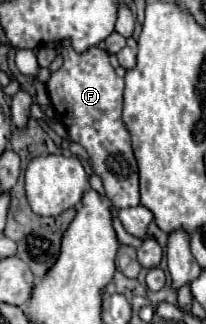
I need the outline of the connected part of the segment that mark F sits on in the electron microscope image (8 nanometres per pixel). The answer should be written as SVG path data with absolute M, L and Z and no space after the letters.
M64 39L62 57L64 57L62 67L52 73L46 85L58 121L62 121L64 127L68 129L70 141L80 143L88 151L92 159L92 169L102 179L106 195L112 201L112 205L118 209L140 205L138 165L132 153L130 133L122 121L124 81L114 73L108 53L102 51L100 47L76 53L72 49L72 43Z

